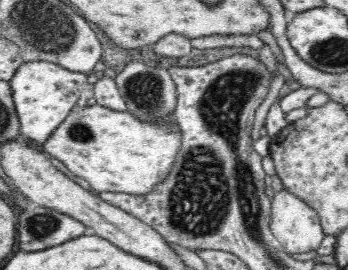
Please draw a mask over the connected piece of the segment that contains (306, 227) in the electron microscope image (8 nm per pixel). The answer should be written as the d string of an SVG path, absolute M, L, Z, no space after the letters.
M284 189L271 200L270 228L282 248L292 254L312 252L324 238L318 213Z

